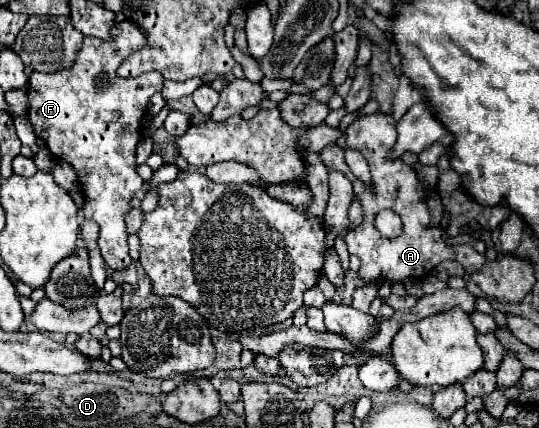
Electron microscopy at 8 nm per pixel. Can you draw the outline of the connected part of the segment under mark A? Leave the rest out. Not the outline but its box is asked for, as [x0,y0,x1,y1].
[321,113,485,283]

